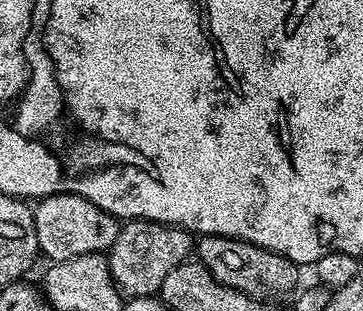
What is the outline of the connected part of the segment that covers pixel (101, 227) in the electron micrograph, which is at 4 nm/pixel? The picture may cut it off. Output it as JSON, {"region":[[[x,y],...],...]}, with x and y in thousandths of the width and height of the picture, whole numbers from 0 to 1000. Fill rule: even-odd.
{"region":[[[165,617],[149,630],[124,630],[116,643],[99,646],[91,669],[91,698],[96,701],[96,752],[102,756],[102,794],[116,826],[127,823],[127,839],[165,842],[171,836],[193,836],[209,823],[229,817],[281,817],[298,814],[309,797],[322,756],[333,749],[333,720],[320,695],[295,688],[284,675],[273,675],[273,662],[262,662],[262,650],[251,650],[226,630],[209,630],[193,617]]]}

